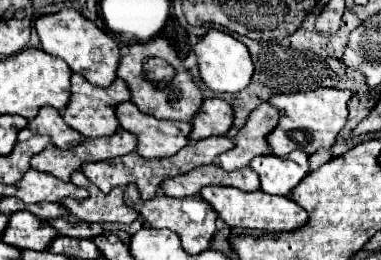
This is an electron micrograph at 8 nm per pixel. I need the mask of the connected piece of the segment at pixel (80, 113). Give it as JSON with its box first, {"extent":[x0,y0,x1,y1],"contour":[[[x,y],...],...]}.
{"extent":[61,74,131,138],"contour":[[[73,74],[71,76],[71,100],[67,104],[67,108],[61,112],[63,120],[77,130],[79,134],[83,134],[85,138],[101,138],[101,136],[111,136],[119,130],[119,120],[115,116],[115,108],[121,102],[127,102],[131,98],[131,92],[125,84],[125,80],[117,78],[109,88],[99,88],[89,84],[83,76]]]}

